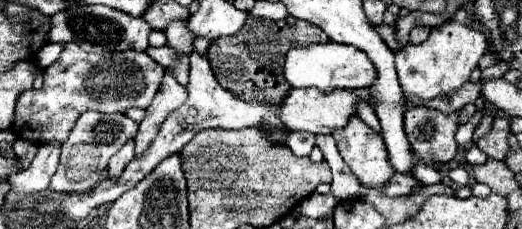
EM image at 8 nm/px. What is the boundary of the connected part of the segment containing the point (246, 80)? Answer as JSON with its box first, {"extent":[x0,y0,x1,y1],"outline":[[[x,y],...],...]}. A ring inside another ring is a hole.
{"extent":[208,16,330,104],"outline":[[[248,16],[246,24],[234,36],[216,38],[208,48],[208,58],[212,72],[222,88],[232,92],[236,98],[252,102],[274,102],[280,104],[290,94],[290,84],[284,78],[284,56],[292,46],[308,46],[312,42],[324,44],[330,38],[318,30],[318,26],[310,26],[310,22],[296,20],[292,16],[284,20],[264,20],[256,16]]]}

